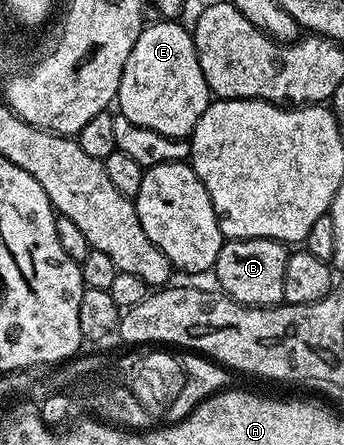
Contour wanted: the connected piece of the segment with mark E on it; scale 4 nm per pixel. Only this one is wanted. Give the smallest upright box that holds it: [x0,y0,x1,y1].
[118,18,209,138]

